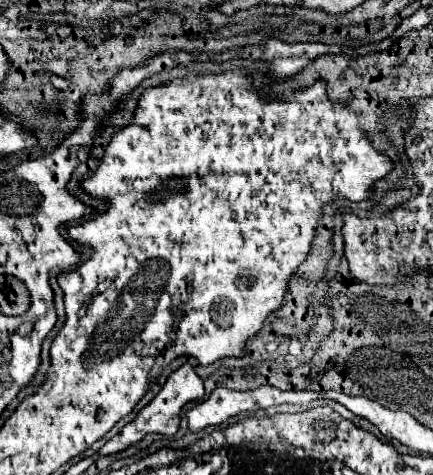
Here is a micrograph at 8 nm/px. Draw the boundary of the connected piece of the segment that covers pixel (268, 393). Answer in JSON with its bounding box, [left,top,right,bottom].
[186,386,320,432]

